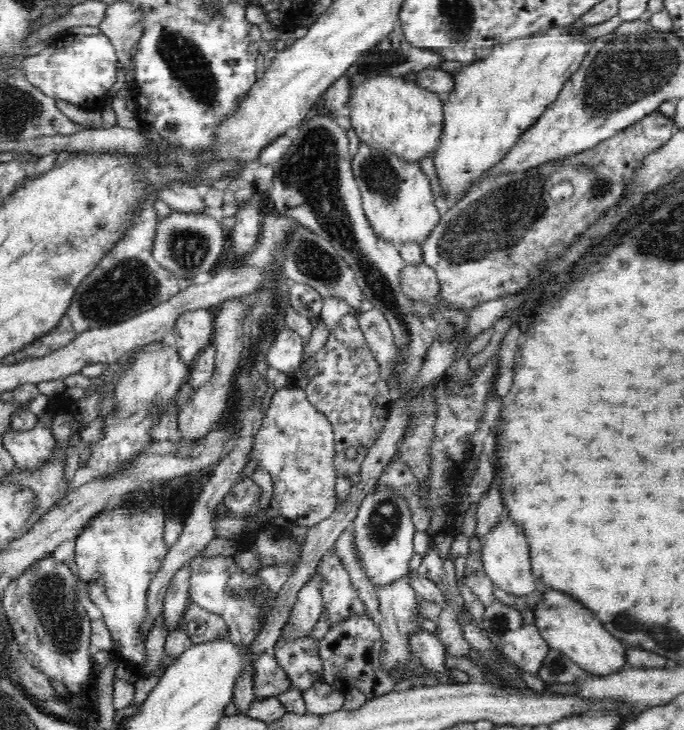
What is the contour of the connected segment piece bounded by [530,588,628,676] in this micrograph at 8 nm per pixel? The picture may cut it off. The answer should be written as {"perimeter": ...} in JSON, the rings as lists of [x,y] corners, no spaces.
{"perimeter":[[[546,588],[544,592],[534,590],[530,594],[534,598],[534,622],[542,634],[542,638],[548,642],[550,650],[560,650],[566,654],[572,662],[576,662],[584,672],[590,672],[592,676],[604,676],[622,670],[626,664],[626,650],[620,644],[616,636],[612,636],[602,622],[594,618],[594,614],[584,608],[578,600],[572,596]]]}

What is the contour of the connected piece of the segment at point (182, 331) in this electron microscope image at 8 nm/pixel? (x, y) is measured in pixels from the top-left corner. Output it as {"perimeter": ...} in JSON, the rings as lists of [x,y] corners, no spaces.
{"perimeter":[[[198,308],[180,314],[176,320],[174,332],[178,336],[178,352],[182,362],[190,368],[196,362],[196,356],[212,342],[214,336],[216,310]]]}

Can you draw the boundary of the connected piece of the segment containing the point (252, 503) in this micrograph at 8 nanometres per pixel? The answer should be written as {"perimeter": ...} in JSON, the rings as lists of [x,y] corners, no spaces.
{"perimeter":[[[240,480],[224,502],[232,516],[254,516],[260,510],[260,494],[262,490],[252,480]]]}

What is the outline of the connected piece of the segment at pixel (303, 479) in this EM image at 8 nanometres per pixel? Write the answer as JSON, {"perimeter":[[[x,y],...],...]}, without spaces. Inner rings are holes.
{"perimeter":[[[280,388],[264,416],[262,428],[256,434],[254,448],[250,450],[248,462],[256,462],[256,470],[264,470],[272,478],[272,502],[270,514],[278,514],[284,520],[296,522],[300,528],[314,528],[328,520],[336,512],[336,442],[334,428],[326,414],[322,414],[310,400],[304,388]]]}

